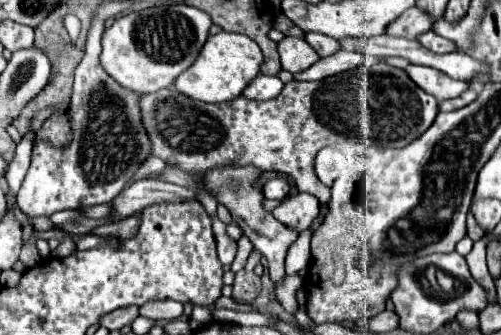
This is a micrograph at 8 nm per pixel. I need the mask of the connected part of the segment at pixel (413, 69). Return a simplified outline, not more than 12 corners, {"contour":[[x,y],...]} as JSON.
{"contour":[[408,65],[404,71],[438,101],[454,99],[468,89],[438,69]]}

